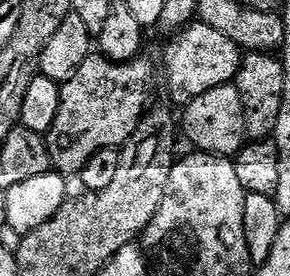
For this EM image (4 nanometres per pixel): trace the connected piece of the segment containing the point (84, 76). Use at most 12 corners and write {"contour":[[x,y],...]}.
{"contour":[[93,55],[60,87],[52,168],[78,175],[120,149],[149,108],[156,65]]}

